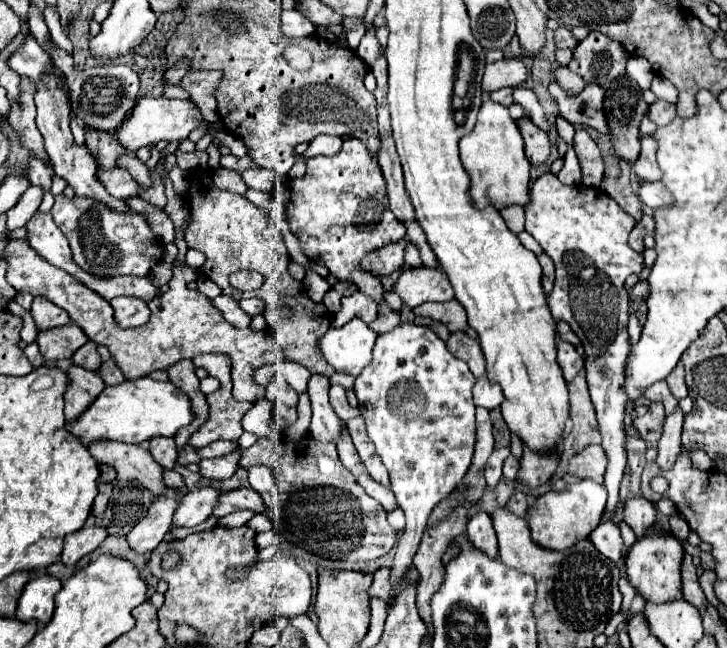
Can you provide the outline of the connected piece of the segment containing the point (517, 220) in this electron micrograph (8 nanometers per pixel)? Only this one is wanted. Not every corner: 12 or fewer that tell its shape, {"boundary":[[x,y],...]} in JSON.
{"boundary":[[523,206],[501,208],[507,228],[523,232]]}

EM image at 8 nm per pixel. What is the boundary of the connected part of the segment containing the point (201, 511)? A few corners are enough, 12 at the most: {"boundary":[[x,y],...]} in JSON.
{"boundary":[[203,486],[187,492],[173,526],[197,526],[219,504],[221,490]]}

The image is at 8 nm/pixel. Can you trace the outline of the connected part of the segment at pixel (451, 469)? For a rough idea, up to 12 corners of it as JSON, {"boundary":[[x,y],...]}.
{"boundary":[[431,328],[381,334],[355,380],[411,566],[475,452],[475,376]]}

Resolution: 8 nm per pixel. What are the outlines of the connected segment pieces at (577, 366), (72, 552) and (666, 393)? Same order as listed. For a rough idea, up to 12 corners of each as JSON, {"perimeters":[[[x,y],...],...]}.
{"perimeters":[[[557,340],[557,362],[565,380],[573,380],[583,368],[577,350]],[[99,526],[81,528],[65,538],[61,562],[73,566],[107,536]],[[665,380],[643,392],[647,400],[661,400],[667,414],[673,412],[673,398]]]}

